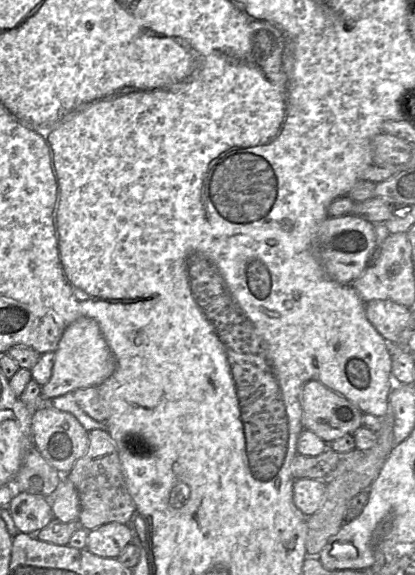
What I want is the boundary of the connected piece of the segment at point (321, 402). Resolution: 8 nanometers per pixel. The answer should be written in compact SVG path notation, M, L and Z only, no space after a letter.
M310 380L304 383L300 393L300 401L303 429L312 431L327 444L345 434L353 435L361 427L363 412L346 398L325 387L319 381Z

